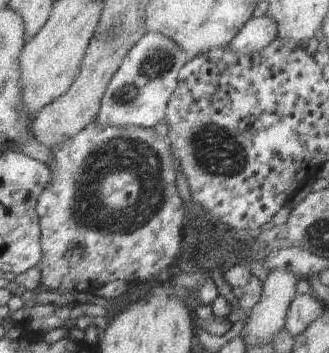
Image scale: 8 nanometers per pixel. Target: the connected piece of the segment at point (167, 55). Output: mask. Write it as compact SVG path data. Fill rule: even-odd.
M146 33L138 41L108 83L96 121L100 127L140 127L152 129L166 117L168 103L178 85L180 69L190 58L168 37Z

